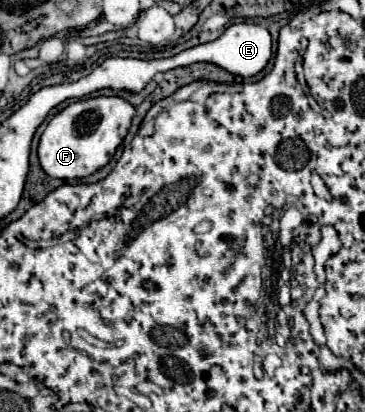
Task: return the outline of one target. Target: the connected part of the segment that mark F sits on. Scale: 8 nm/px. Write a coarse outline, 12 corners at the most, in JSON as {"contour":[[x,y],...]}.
{"contour":[[70,103],[40,137],[50,177],[82,179],[124,141],[134,105]]}

